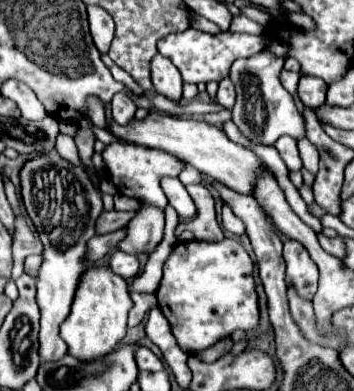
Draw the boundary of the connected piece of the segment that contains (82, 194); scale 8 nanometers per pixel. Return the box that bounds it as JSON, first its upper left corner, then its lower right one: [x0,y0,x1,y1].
[22,151,102,361]

